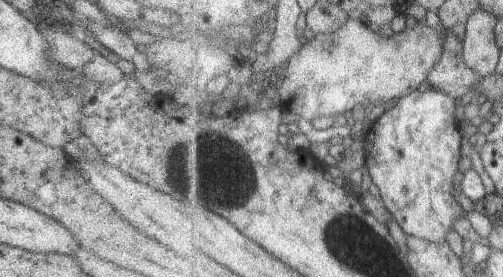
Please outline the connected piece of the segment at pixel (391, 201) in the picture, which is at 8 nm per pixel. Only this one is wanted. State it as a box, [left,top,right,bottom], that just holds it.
[365,88,470,243]

